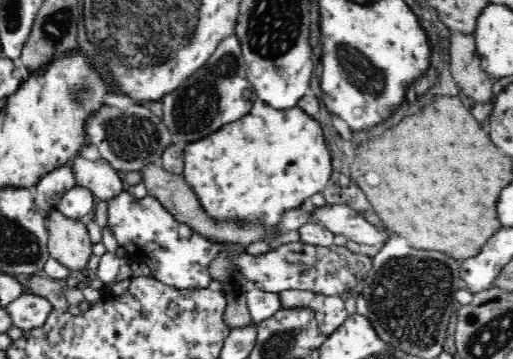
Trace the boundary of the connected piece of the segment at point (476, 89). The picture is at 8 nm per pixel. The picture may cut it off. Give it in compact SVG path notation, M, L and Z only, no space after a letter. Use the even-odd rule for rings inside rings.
M451 29L449 33L449 69L455 84L473 97L475 101L483 103L489 101L492 77L481 66L481 59L477 54L474 34L465 33L459 29Z

